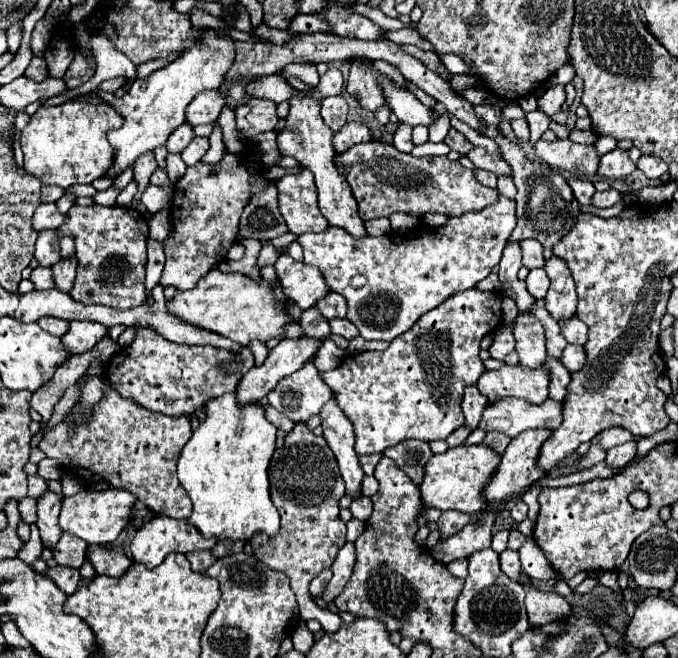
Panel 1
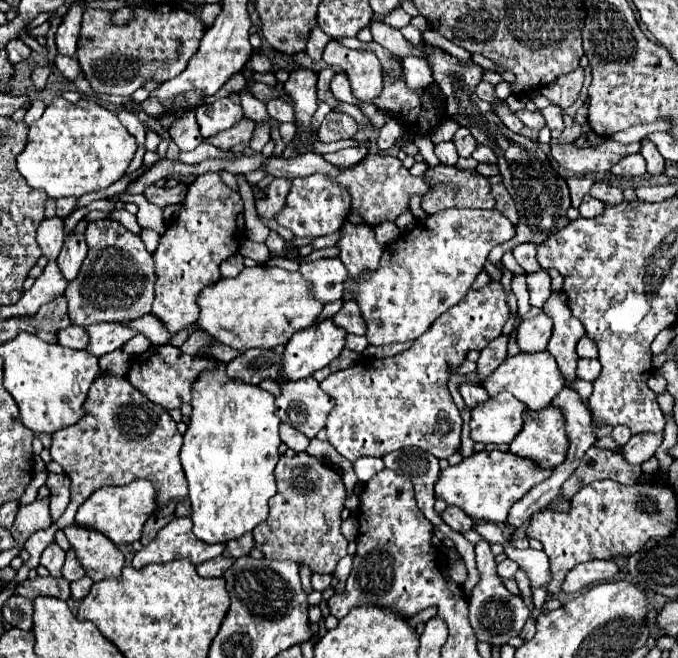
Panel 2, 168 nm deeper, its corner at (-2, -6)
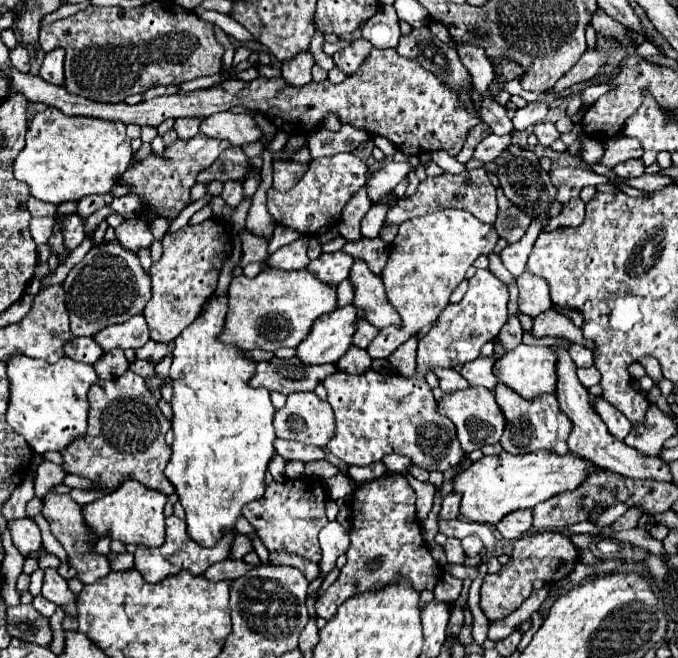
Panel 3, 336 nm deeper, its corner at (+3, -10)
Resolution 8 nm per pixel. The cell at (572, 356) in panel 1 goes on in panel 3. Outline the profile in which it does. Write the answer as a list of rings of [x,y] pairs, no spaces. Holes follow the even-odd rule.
[[[581,367],[581,369],[577,369],[577,377],[583,383],[583,387],[593,387],[601,379],[601,375],[599,375],[599,371],[595,367]]]

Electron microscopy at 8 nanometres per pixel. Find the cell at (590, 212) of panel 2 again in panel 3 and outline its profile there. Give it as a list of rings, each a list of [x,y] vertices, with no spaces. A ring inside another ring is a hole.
[[[575,197],[571,199],[559,217],[553,217],[551,223],[547,223],[545,231],[553,231],[555,227],[579,227],[585,219],[585,203],[581,197]]]

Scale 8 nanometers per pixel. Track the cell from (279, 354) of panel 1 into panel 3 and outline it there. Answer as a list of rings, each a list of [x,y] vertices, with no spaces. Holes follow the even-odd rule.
[[[347,305],[315,319],[309,335],[303,339],[303,343],[299,343],[299,347],[295,347],[301,363],[337,363],[337,359],[341,359],[341,355],[351,345],[351,335],[355,333],[355,319],[359,317],[359,311]]]

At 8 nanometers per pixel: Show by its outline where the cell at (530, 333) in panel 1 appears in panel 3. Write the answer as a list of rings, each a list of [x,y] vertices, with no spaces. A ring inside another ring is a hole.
[[[553,309],[537,315],[533,319],[533,329],[531,329],[533,337],[565,337],[571,343],[585,343],[585,347],[591,349],[591,343],[587,343],[583,339],[583,333],[573,325],[573,321]]]

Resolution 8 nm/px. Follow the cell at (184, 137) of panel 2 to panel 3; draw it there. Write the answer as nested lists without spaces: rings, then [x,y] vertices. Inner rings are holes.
[[[189,117],[175,119],[173,129],[175,129],[179,139],[187,141],[187,139],[191,139],[191,137],[195,137],[199,133],[199,123],[201,123],[201,119],[189,119]]]

